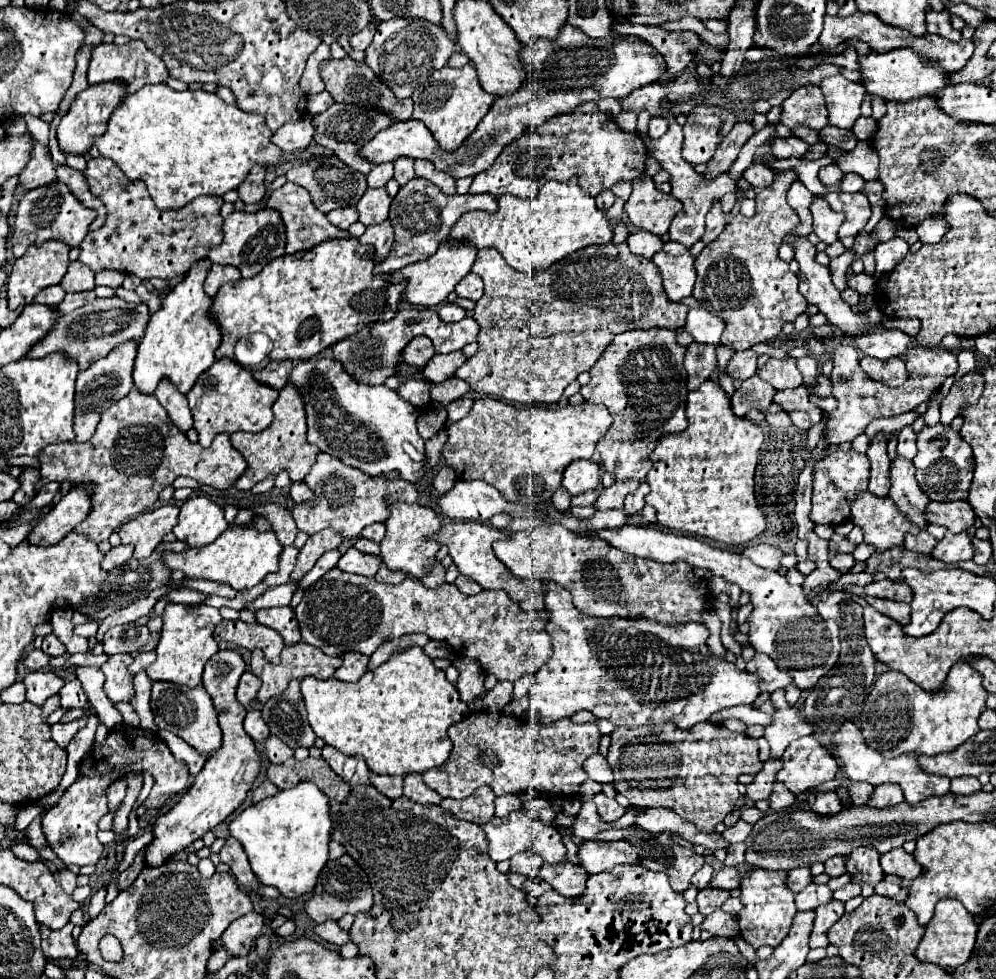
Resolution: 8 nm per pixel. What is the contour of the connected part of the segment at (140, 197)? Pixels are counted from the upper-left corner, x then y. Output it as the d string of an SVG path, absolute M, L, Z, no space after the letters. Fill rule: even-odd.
M102 156L88 160L84 176L90 192L100 198L108 210L104 226L90 232L80 244L78 260L94 272L116 270L136 274L144 282L152 278L172 280L186 274L196 260L206 258L210 248L222 244L224 218L220 216L220 206L224 200L218 196L200 196L184 208L160 210L148 196L144 182L130 182L112 160Z

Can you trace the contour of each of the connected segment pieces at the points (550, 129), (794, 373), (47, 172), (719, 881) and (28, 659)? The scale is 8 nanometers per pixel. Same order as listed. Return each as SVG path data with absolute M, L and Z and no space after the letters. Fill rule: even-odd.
M596 102L580 104L576 112L568 112L560 120L560 115L550 118L538 127L530 127L520 140L514 140L504 148L504 152L496 158L496 164L474 176L470 186L470 194L512 194L518 198L534 198L538 188L548 180L566 182L572 176L578 176L580 188L590 196L598 196L602 190L612 188L620 180L634 180L644 174L644 162L648 158L648 150L638 134L622 132L614 118L602 114Z
M770 358L762 368L758 368L758 376L770 382L776 390L802 386L802 374L798 372L794 358L784 358L784 360Z
M30 136L30 138L34 142L34 148L32 148L30 160L24 166L24 170L20 172L20 180L18 180L18 186L24 188L24 190L32 190L32 188L38 188L38 186L58 182L48 146L40 144L34 136Z
M742 862L734 868L720 868L716 872L716 876L712 878L710 886L716 886L716 888L724 888L724 890L734 890L734 888L740 888L740 880L752 872L752 866L748 862Z
M30 650L30 652L24 652L22 654L22 662L28 670L42 670L48 666L50 662L50 656L44 654L42 650Z

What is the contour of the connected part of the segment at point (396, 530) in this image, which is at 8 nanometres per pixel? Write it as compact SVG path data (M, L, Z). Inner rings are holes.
M390 504L390 518L386 522L386 538L380 542L382 562L390 570L400 570L410 578L424 578L436 564L436 552L440 548L438 542L428 542L432 534L436 534L442 526L440 516L426 506L420 504Z

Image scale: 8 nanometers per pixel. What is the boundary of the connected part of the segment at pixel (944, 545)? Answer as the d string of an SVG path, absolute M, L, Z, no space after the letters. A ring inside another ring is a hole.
M948 532L934 548L932 556L936 560L942 560L946 564L956 564L962 560L972 560L974 556L974 548L970 544L970 536L966 532L960 534L952 534Z

